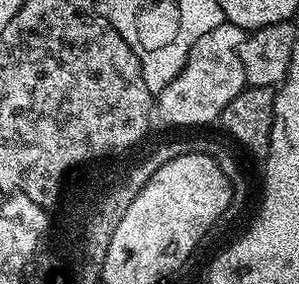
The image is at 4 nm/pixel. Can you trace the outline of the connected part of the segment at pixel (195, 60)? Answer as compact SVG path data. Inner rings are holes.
M227 22L214 26L210 34L202 34L202 38L194 42L180 73L155 97L158 116L180 128L215 125L226 106L230 106L230 102L234 102L234 98L238 98L240 91L246 87L240 57L245 35L245 29Z

